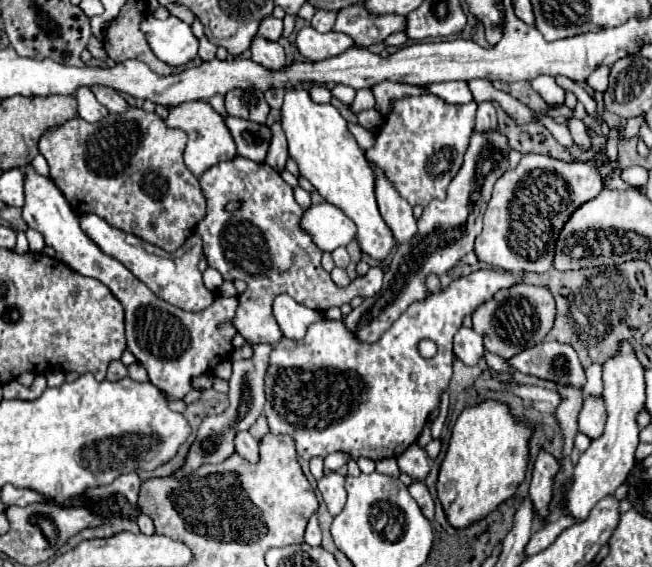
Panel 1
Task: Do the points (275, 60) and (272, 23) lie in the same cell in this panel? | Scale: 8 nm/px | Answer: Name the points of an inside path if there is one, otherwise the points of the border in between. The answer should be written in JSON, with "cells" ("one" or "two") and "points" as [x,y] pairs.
{"cells":"two","points":[[256,37],[261,37],[265,40],[278,42]]}

